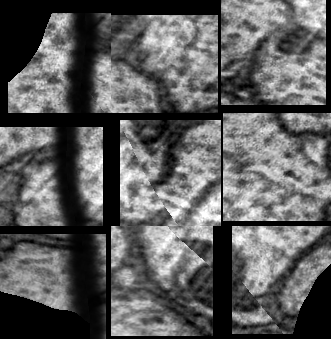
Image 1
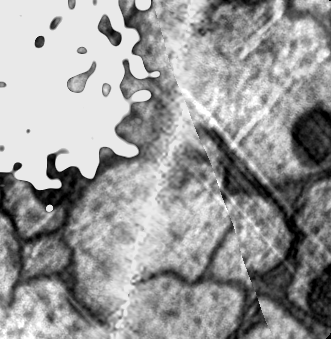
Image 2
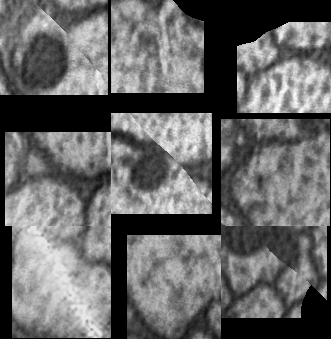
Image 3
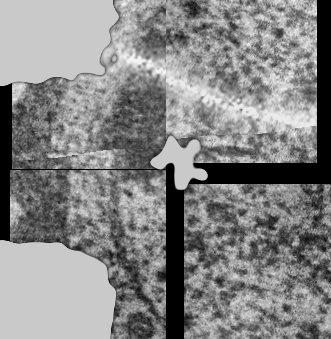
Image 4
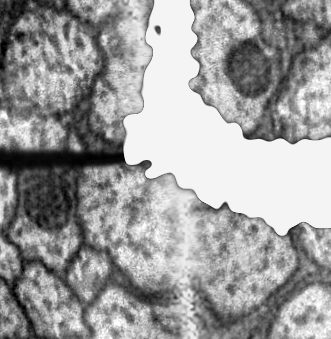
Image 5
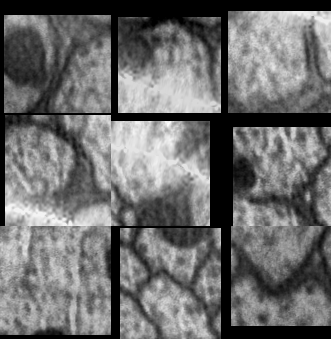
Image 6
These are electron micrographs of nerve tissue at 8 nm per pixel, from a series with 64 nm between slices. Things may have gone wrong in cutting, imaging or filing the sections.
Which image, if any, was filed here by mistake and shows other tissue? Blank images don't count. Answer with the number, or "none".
4

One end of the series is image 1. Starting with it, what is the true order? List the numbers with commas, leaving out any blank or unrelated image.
1, 6, 3, 2, 5

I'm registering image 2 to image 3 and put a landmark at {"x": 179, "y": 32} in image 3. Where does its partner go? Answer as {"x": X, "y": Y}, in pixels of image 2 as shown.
{"x": 254, "y": 17}

